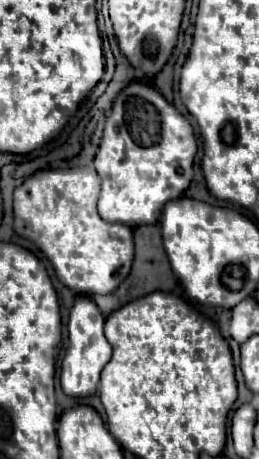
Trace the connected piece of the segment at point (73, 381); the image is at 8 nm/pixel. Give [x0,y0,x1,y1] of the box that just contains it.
[61,296,111,396]

